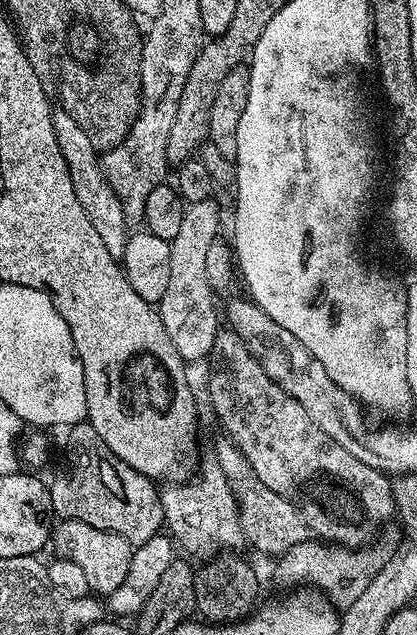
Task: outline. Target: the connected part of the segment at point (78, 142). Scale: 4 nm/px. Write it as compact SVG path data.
M64 110L54 111L53 129L55 142L59 142L59 150L63 154L63 162L67 162L67 174L71 174L71 186L75 186L75 198L79 198L79 206L83 206L87 218L91 218L91 226L95 226L103 246L107 246L107 254L119 258L125 252L131 228L128 228L130 225L127 223L121 200L118 199L115 190L111 190L103 174L97 148L91 146L87 134L83 134L83 129L75 123L75 118L71 118L71 114L67 114Z

